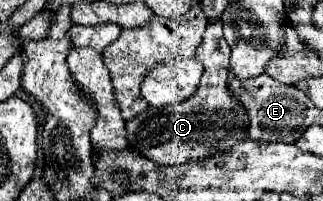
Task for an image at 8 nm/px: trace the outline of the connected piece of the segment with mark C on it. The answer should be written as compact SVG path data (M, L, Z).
M220 20L210 22L200 48L196 50L196 60L204 64L204 74L198 92L192 98L184 100L180 106L160 110L148 108L134 120L126 122L130 144L140 144L140 154L152 160L154 164L178 166L188 160L208 158L212 156L212 152L232 148L238 140L244 140L248 136L248 116L246 108L240 106L240 102L228 94L228 58L230 48L222 36L222 24Z

